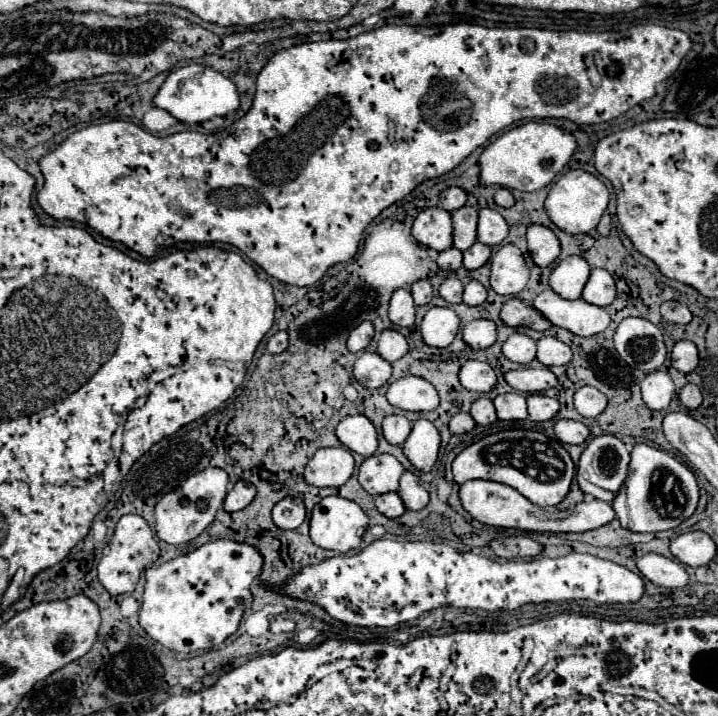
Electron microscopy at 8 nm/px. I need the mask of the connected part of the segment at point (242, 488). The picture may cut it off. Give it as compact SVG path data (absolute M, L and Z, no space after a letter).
M237 481L231 487L231 491L227 493L225 503L223 503L223 509L227 513L241 511L241 509L245 509L253 501L253 497L255 497L255 487L249 485L249 483L245 483L245 481Z

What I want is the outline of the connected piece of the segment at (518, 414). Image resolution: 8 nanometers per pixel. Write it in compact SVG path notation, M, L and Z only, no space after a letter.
M503 393L493 399L497 417L503 421L523 421L527 419L527 401L521 393Z

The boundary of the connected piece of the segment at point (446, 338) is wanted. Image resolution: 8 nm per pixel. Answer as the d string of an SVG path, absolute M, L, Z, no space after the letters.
M431 307L419 327L429 347L447 347L459 331L459 317L449 307Z

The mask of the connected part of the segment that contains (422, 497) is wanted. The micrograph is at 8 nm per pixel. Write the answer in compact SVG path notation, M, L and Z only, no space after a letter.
M405 471L401 477L401 485L399 485L399 497L403 499L405 507L411 511L419 511L429 503L429 493L425 489L425 485L419 481L419 477L411 471Z

